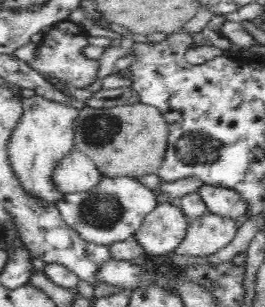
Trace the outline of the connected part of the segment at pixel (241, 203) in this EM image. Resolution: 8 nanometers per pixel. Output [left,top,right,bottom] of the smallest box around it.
[199,184,247,220]

